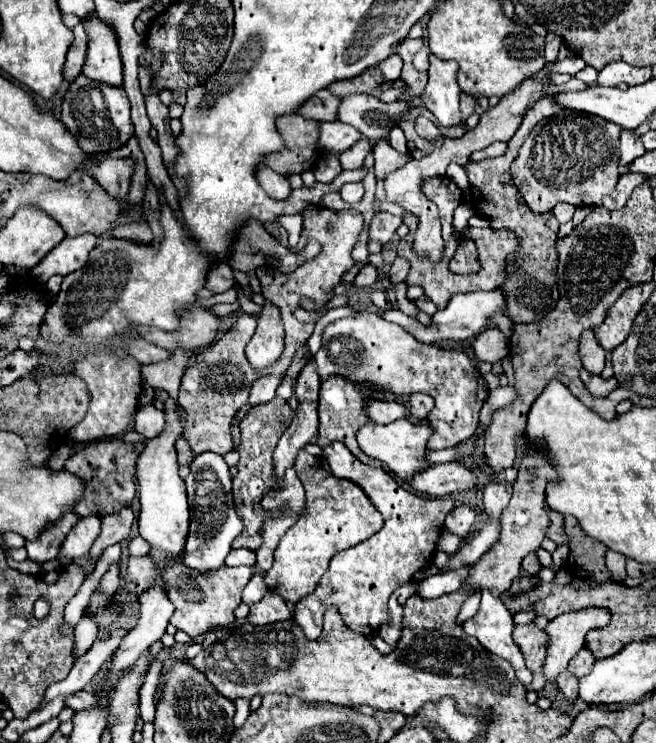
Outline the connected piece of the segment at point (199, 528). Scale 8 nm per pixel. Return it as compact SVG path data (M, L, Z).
M203 452L195 456L189 468L191 472L185 478L185 484L191 506L191 526L183 562L199 572L209 572L225 564L225 556L231 550L231 542L239 536L239 530L243 530L243 522L235 514L235 504L231 496L231 474L223 456L215 452Z

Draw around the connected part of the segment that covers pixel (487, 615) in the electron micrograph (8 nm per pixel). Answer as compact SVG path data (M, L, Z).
M483 590L481 592L481 608L479 612L469 618L463 624L465 634L473 636L479 640L483 648L487 648L491 654L505 658L511 662L511 666L517 670L517 678L527 684L531 680L531 672L525 668L523 654L517 644L513 644L511 632L513 632L513 616L507 612L503 602L491 592Z

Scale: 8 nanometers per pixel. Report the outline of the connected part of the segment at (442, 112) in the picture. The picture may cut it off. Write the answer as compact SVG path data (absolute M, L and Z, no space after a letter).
M435 54L429 56L429 82L423 90L423 106L437 118L441 126L459 124L459 84L455 60L441 60Z

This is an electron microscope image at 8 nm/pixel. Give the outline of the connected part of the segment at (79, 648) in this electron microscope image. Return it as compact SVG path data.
M89 616L81 618L81 622L75 626L75 646L73 646L73 656L79 658L83 656L83 652L87 652L91 648L91 644L95 642L97 638L97 622Z

